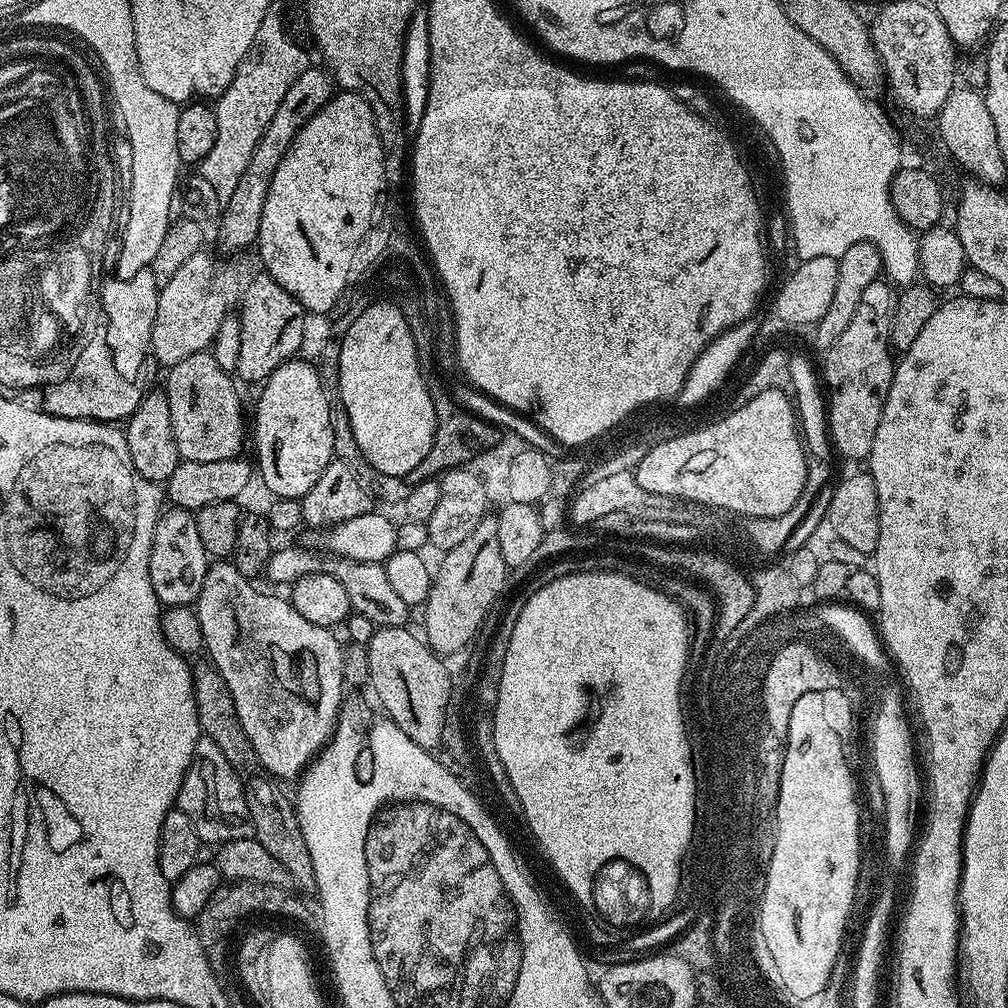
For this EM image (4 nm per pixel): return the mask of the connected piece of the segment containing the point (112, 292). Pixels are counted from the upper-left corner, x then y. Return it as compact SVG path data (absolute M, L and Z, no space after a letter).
M151 267L138 270L130 278L117 280L109 278L104 284L104 289L99 289L98 300L104 307L104 316L108 319L108 329L104 332L104 340L108 343L110 363L117 377L125 381L135 381L140 367L144 364L144 356L149 355L152 347L152 331L154 330L154 314L158 314L158 298L161 285L152 273Z

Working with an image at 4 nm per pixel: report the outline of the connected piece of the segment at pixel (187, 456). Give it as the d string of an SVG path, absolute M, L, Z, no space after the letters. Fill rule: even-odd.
M208 350L190 354L190 358L182 358L182 362L167 369L166 375L168 385L163 385L162 390L168 395L170 402L170 426L174 430L174 442L180 451L180 459L190 462L237 459L241 455L240 447L244 444L244 408L240 405L239 394L236 393L237 381L229 372L222 370L218 362L214 362L211 351Z

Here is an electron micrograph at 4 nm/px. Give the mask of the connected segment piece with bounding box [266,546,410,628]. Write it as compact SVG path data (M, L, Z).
M277 547L268 560L266 576L269 576L276 584L291 586L296 583L298 578L302 578L306 574L325 572L330 574L330 578L335 578L346 589L346 598L350 598L352 603L351 611L370 618L370 622L376 628L402 628L409 623L408 612L410 612L410 605L402 602L400 595L392 589L391 583L386 579L383 564L343 560L340 556L321 554L311 547L303 547Z

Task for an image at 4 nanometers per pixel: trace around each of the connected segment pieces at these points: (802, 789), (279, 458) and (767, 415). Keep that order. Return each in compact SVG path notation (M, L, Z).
M811 692L810 694L803 694L802 698L799 698L794 704L794 708L790 713L790 722L788 730L788 745L784 751L784 765L782 766L782 782L780 783L780 802L778 804L778 843L776 844L776 856L770 864L770 879L768 880L768 888L765 896L762 897L762 938L764 939L764 951L774 956L774 962L776 963L776 975L778 977L778 984L785 993L788 992L793 996L793 1001L800 1001L802 999L811 998L814 994L822 994L825 992L825 988L828 984L828 979L831 976L831 970L834 969L835 959L838 958L839 950L836 949L836 944L840 942L840 924L844 924L844 912L848 912L848 900L852 900L852 876L856 876L856 804L852 804L852 784L848 784L848 771L846 768L850 764L849 758L844 757L842 749L838 748L839 744L842 744L842 737L834 733L833 729L829 727L829 724L825 721L825 715L823 708L825 701L822 699L821 693Z
M293 358L287 360L274 374L263 381L259 389L260 397L256 400L256 460L258 476L264 479L264 484L276 498L299 500L318 482L322 470L333 460L333 433L330 428L329 407L326 404L322 382L314 374L314 363Z
M778 389L765 390L762 394L758 394L756 398L746 402L746 406L733 407L731 411L732 413L729 416L724 416L721 420L706 425L705 428L696 428L693 432L680 432L653 446L634 469L638 478L638 486L642 486L642 490L646 490L650 494L672 495L680 500L693 500L694 502L708 504L710 507L723 510L728 514L729 512L737 512L738 515L744 516L743 518L763 518L786 514L786 510L790 510L790 506L794 506L794 502L798 502L798 498L802 494L802 486L806 482L806 470L809 461L805 445L802 443L801 429L798 427L797 409L794 407L789 393Z

